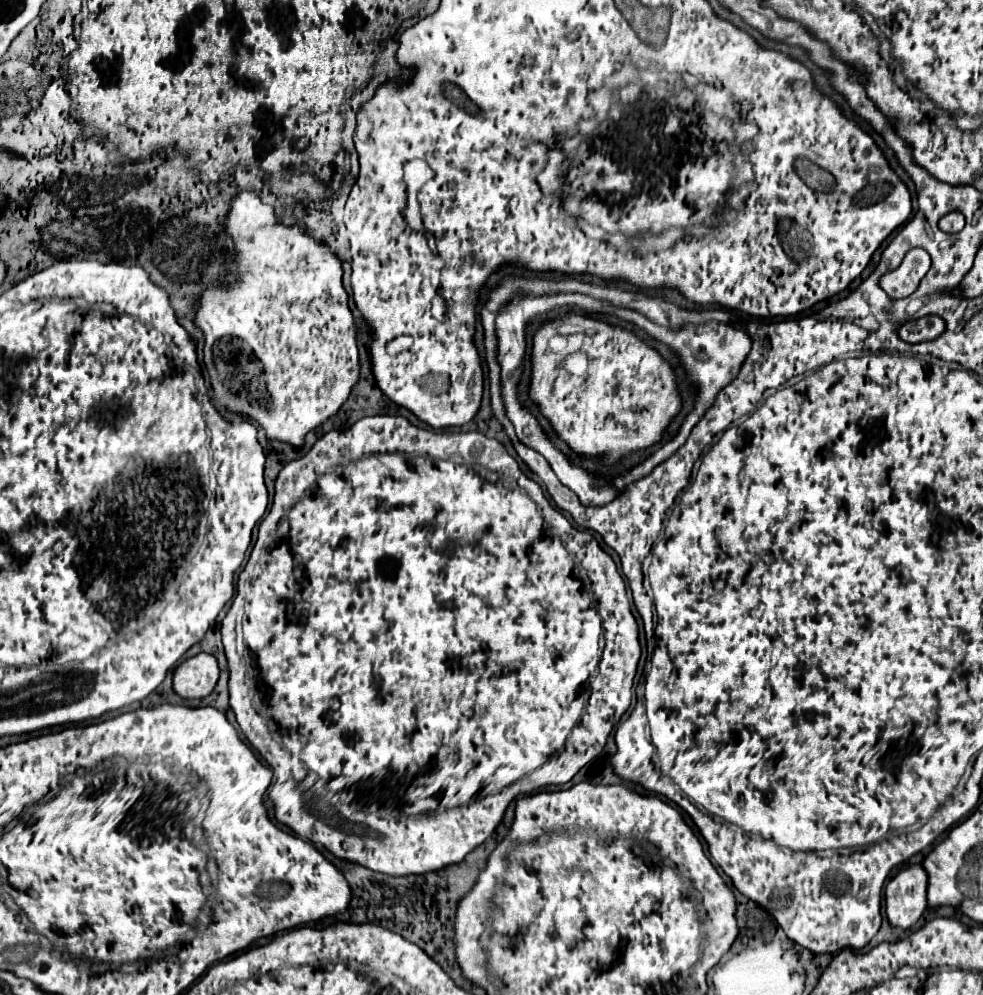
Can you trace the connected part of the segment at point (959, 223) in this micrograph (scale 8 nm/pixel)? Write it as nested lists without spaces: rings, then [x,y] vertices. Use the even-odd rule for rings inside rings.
[[[952,210],[952,212],[948,212],[946,216],[942,216],[942,218],[940,218],[938,226],[940,226],[940,230],[942,230],[942,232],[960,232],[960,230],[965,226],[964,214],[962,214],[962,212]]]

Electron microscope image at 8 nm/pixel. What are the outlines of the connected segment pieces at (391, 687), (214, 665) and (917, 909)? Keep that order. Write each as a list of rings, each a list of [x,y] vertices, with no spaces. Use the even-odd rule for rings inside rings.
[[[368,416],[358,420],[354,426],[350,426],[344,432],[328,432],[318,442],[312,446],[312,450],[298,458],[290,460],[282,466],[278,478],[276,478],[276,494],[272,508],[268,516],[262,520],[260,530],[258,530],[258,540],[254,544],[254,550],[240,572],[238,578],[238,592],[234,596],[234,602],[222,622],[222,644],[226,650],[228,658],[228,668],[230,668],[230,706],[234,708],[236,722],[242,728],[244,736],[252,744],[252,748],[266,758],[274,772],[272,786],[268,790],[268,798],[274,802],[276,818],[292,828],[298,836],[318,842],[324,848],[328,848],[334,856],[346,858],[350,862],[358,862],[362,866],[368,866],[370,870],[384,872],[384,874],[396,874],[396,876],[406,876],[406,874],[426,874],[434,872],[440,868],[446,868],[450,864],[456,864],[464,860],[464,856],[474,850],[478,844],[482,844],[486,838],[490,838],[496,830],[496,826],[502,822],[504,810],[508,804],[518,796],[518,794],[528,794],[534,792],[542,786],[548,784],[566,784],[568,780],[574,778],[574,774],[592,762],[602,748],[606,746],[606,740],[612,732],[612,726],[620,722],[622,714],[628,710],[633,697],[633,684],[638,666],[638,656],[640,656],[640,642],[638,642],[638,624],[632,614],[631,602],[626,596],[626,584],[622,576],[618,574],[616,562],[612,560],[610,554],[606,554],[600,544],[592,538],[588,530],[576,530],[546,498],[544,502],[544,492],[542,488],[526,478],[518,466],[518,462],[506,452],[506,448],[498,442],[492,440],[480,432],[450,432],[450,430],[424,430],[414,424],[410,424],[402,416]],[[346,826],[354,826],[356,832],[348,832]]]
[[[202,652],[198,656],[184,660],[174,670],[174,692],[188,700],[206,698],[214,690],[218,678],[220,668],[216,658],[212,654]]]
[[[920,864],[900,870],[884,888],[886,918],[892,928],[912,928],[926,910],[928,876]]]

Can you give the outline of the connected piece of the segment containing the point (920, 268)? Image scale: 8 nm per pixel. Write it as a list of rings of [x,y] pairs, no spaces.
[[[912,248],[898,268],[893,271],[910,271],[912,275],[925,276],[931,267],[931,257],[922,248]]]

